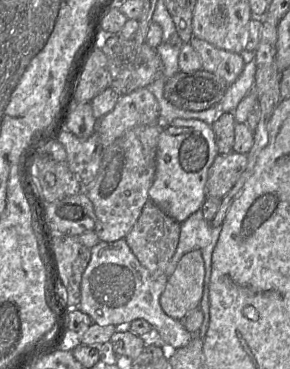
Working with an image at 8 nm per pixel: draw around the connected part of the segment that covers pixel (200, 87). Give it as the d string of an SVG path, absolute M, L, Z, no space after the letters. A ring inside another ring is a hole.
M204 69L179 70L166 82L164 95L179 109L200 112L219 104L229 86L224 79Z

